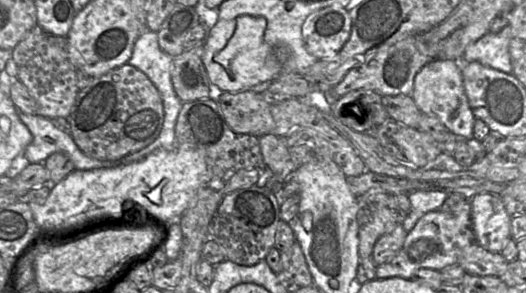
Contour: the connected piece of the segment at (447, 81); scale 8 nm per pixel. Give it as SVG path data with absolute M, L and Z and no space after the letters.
M434 59L416 74L411 93L417 108L424 114L442 122L449 132L465 140L473 138L475 117L464 90L459 61Z

